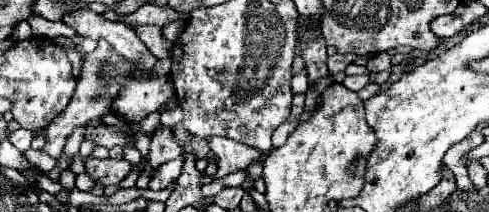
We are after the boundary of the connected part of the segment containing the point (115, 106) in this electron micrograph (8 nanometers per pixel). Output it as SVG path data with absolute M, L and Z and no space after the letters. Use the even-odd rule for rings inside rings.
M169 76L151 78L147 82L127 78L123 94L119 94L113 100L111 110L119 120L137 124L151 112L157 112L165 104L169 104L173 96L175 96L175 86Z

